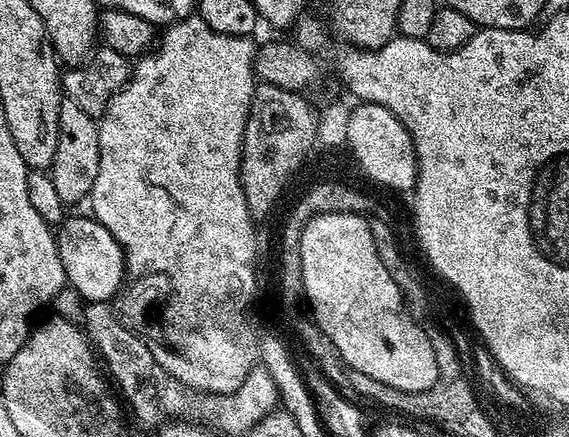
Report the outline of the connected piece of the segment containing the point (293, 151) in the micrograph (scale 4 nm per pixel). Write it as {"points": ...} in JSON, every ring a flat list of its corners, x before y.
{"points":[[257,83,252,95,250,114,244,131,244,145,240,159,240,181,242,190,246,194,246,206,252,211,253,217,268,216,279,196,285,195,284,185,288,173,293,171,297,161,301,161,301,153,306,151,306,145,312,139,312,130,318,121,318,112,308,105,307,95,291,92,279,85]]}

